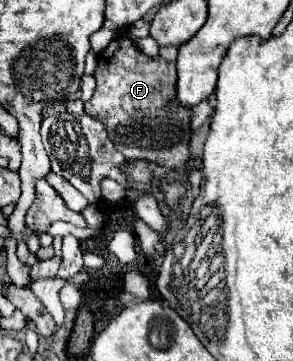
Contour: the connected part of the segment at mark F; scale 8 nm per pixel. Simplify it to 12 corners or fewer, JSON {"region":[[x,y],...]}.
{"region":[[127,37],[99,53],[85,113],[127,159],[179,167],[175,63]]}

